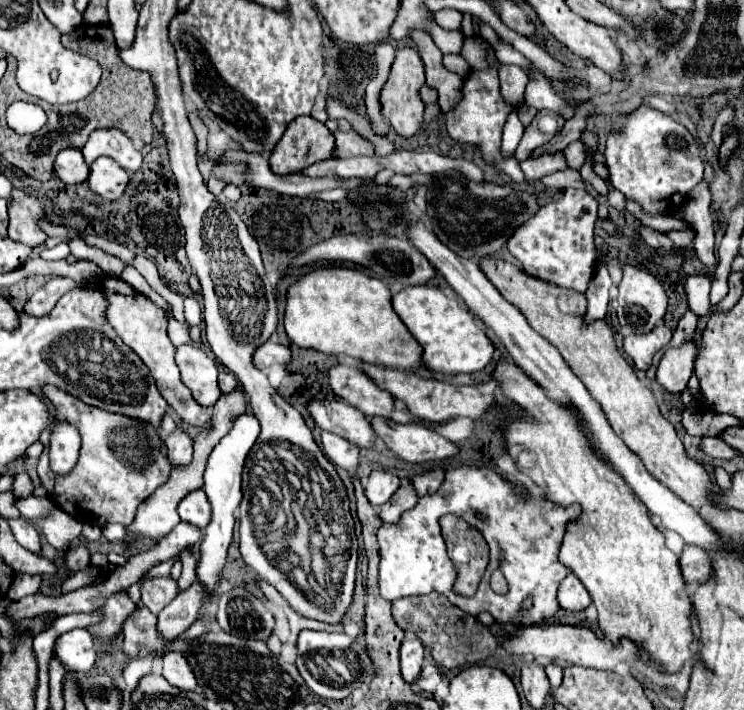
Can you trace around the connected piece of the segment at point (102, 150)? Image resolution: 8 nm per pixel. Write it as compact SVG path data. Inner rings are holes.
M119 128L93 130L81 152L89 164L93 164L93 160L99 156L111 156L125 170L137 170L143 160L143 154Z

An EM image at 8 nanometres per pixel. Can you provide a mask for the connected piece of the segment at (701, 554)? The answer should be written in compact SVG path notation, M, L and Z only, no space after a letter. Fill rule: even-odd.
M685 546L679 564L681 564L681 574L687 584L691 584L695 580L707 582L707 578L711 578L711 574L713 574L711 554L697 546Z

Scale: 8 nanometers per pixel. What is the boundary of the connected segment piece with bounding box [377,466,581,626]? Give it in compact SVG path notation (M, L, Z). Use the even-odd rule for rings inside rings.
M459 466L445 472L443 486L435 494L427 494L417 500L415 508L407 510L397 524L383 524L377 532L377 540L381 546L381 564L379 564L379 590L385 600L419 596L419 594L445 594L451 604L461 608L463 612L477 616L487 610L501 624L521 622L521 624L537 624L547 618L553 618L557 610L561 610L557 602L559 584L571 570L563 566L557 558L559 546L563 542L565 530L571 522L579 520L581 506L559 506L543 496L525 494L519 496L515 492L515 484L507 478L499 476L489 468L475 466ZM443 514L461 516L467 524L475 526L491 548L489 566L479 582L479 588L473 596L461 596L453 592L453 584L457 578L457 570L447 556L445 540L441 536L439 518ZM477 514L485 514L485 518L477 518ZM495 568L503 568L503 576L509 584L509 592L499 596L491 590L489 578ZM527 596L533 596L533 608L527 612L521 608Z

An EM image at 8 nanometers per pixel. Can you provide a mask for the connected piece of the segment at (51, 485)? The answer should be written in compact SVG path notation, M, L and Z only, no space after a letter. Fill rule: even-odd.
M43 386L43 394L57 408L57 418L69 420L81 432L81 456L75 466L75 472L69 476L53 476L49 470L49 432L41 434L41 444L45 446L39 458L39 478L47 488L49 498L69 516L79 520L81 524L107 526L111 522L129 526L133 522L137 506L151 496L161 484L167 482L171 472L171 462L167 462L163 450L165 444L155 426L147 426L147 422L135 422L135 418L127 418L121 414L107 414L95 406L87 406L79 402L79 398L55 388ZM125 428L125 446L121 446L121 436L115 430Z

